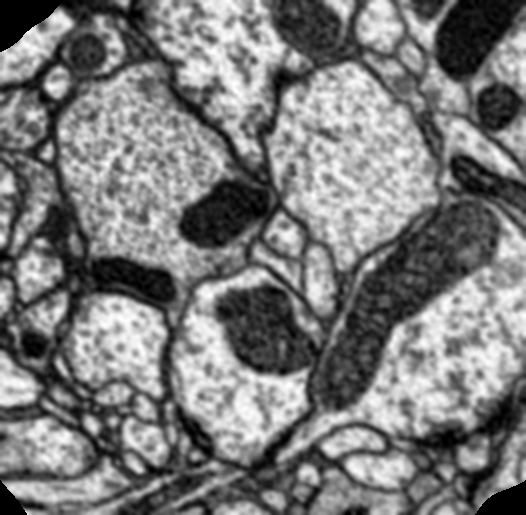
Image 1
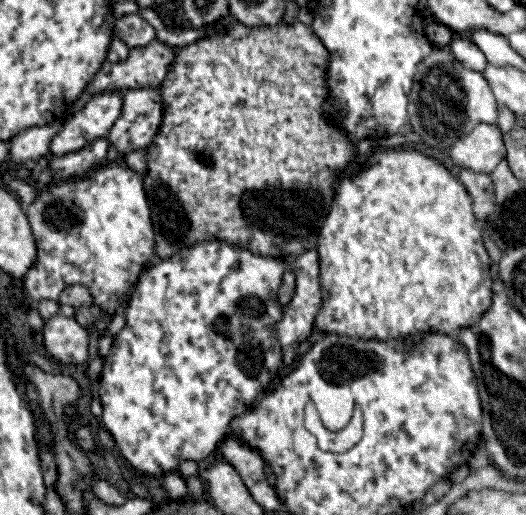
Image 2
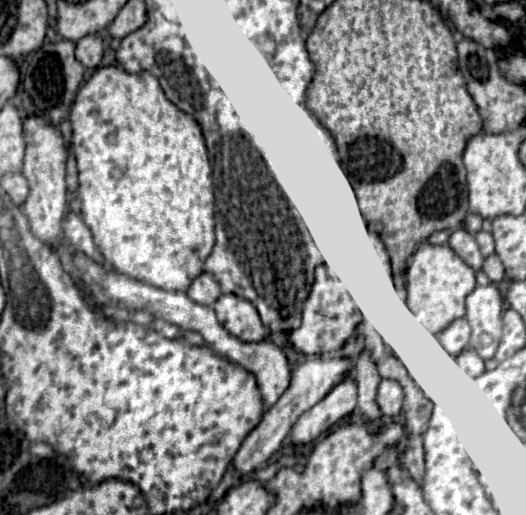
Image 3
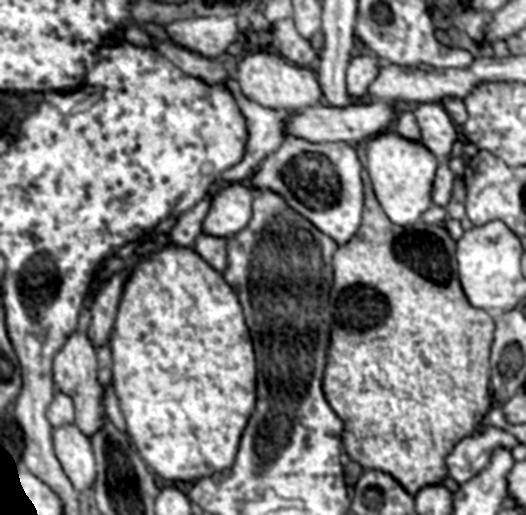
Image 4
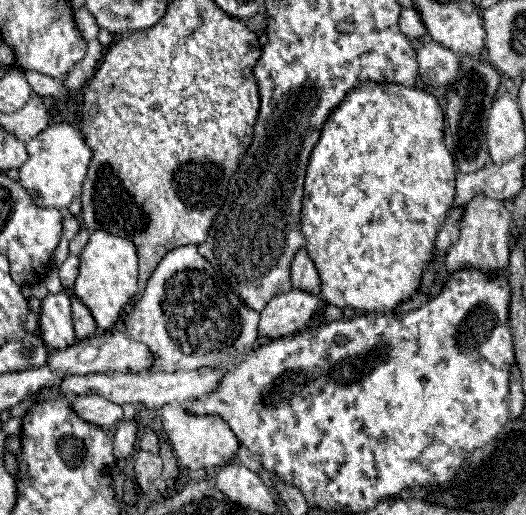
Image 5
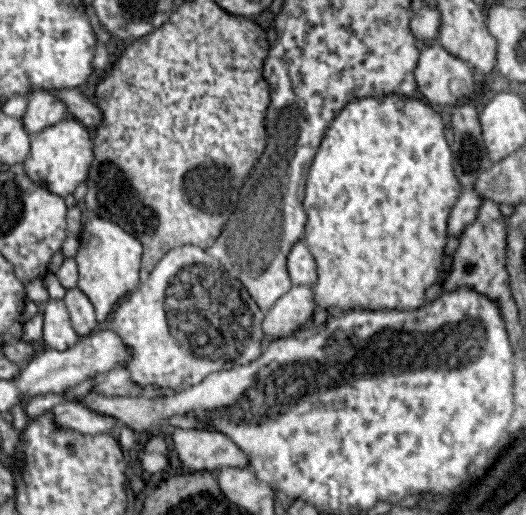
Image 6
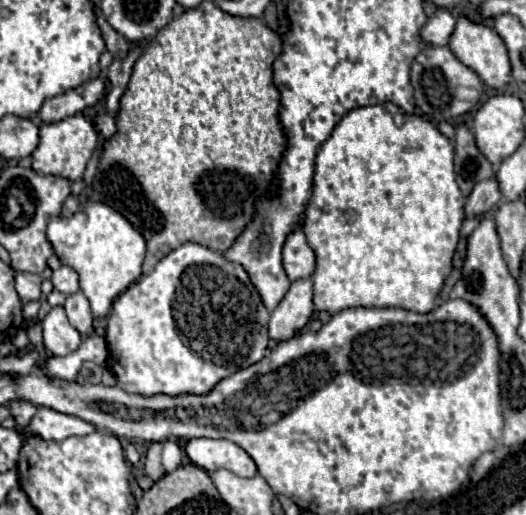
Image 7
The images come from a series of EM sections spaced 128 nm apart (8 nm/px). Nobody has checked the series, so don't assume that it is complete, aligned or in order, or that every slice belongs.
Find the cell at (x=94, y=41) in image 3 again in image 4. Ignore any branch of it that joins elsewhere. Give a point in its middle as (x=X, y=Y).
(x=170, y=504)

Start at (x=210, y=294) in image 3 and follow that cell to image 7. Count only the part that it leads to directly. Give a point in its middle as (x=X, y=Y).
(x=298, y=257)

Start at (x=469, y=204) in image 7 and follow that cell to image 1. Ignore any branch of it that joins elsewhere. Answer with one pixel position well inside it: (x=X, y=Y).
(x=410, y=52)

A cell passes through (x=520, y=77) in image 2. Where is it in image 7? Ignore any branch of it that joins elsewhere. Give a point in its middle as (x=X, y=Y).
(x=477, y=46)

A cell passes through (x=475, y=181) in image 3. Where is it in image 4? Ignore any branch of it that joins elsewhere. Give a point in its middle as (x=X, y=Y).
(x=488, y=255)

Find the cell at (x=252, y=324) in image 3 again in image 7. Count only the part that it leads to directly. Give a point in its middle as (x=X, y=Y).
(x=296, y=310)

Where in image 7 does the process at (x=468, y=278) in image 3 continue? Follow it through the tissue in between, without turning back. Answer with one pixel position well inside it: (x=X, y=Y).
(x=107, y=252)

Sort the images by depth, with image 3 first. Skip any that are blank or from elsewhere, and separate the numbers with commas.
3, 4, 5, 6, 7, 1, 2

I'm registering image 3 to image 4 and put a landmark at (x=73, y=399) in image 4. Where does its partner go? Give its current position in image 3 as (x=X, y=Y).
(x=29, y=191)

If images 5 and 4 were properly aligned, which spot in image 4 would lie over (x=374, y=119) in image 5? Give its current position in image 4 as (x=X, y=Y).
(x=204, y=425)

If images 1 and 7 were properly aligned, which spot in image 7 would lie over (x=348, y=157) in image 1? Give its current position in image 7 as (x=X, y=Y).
(x=391, y=224)

